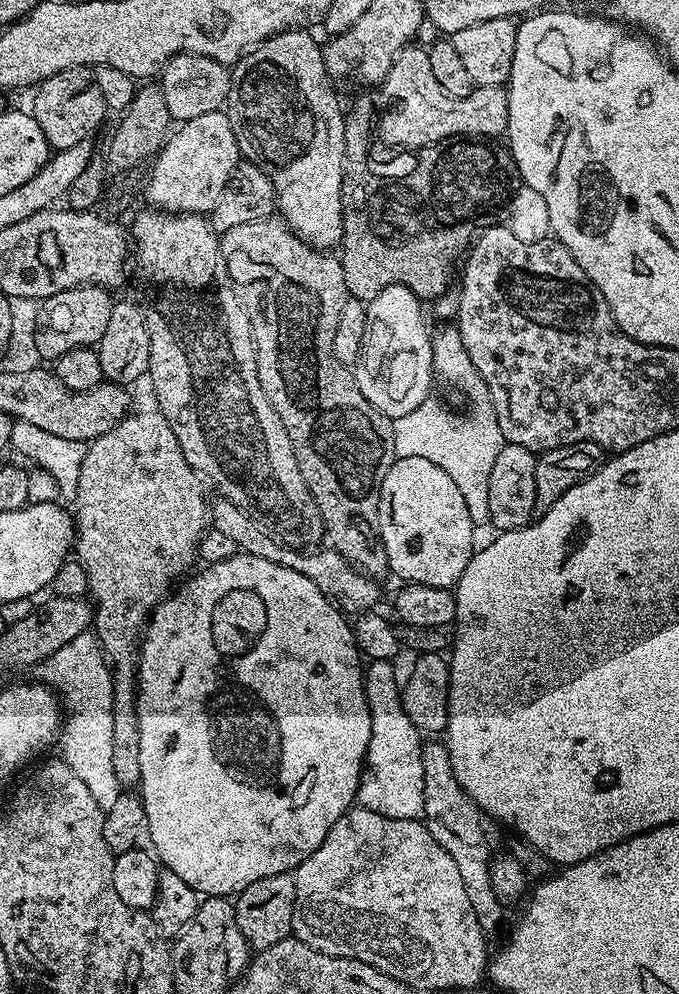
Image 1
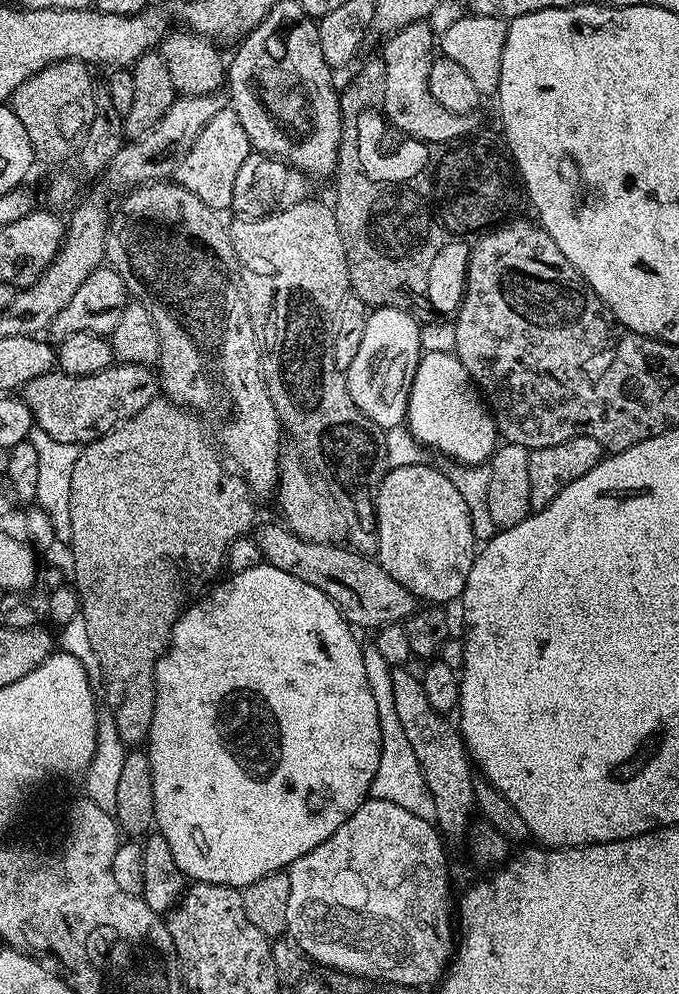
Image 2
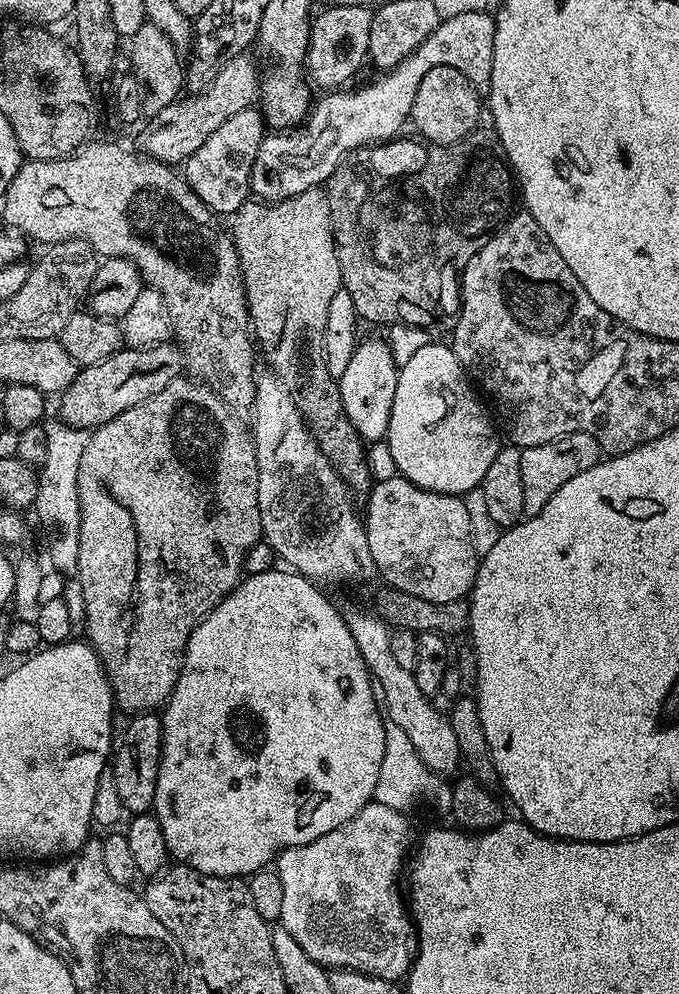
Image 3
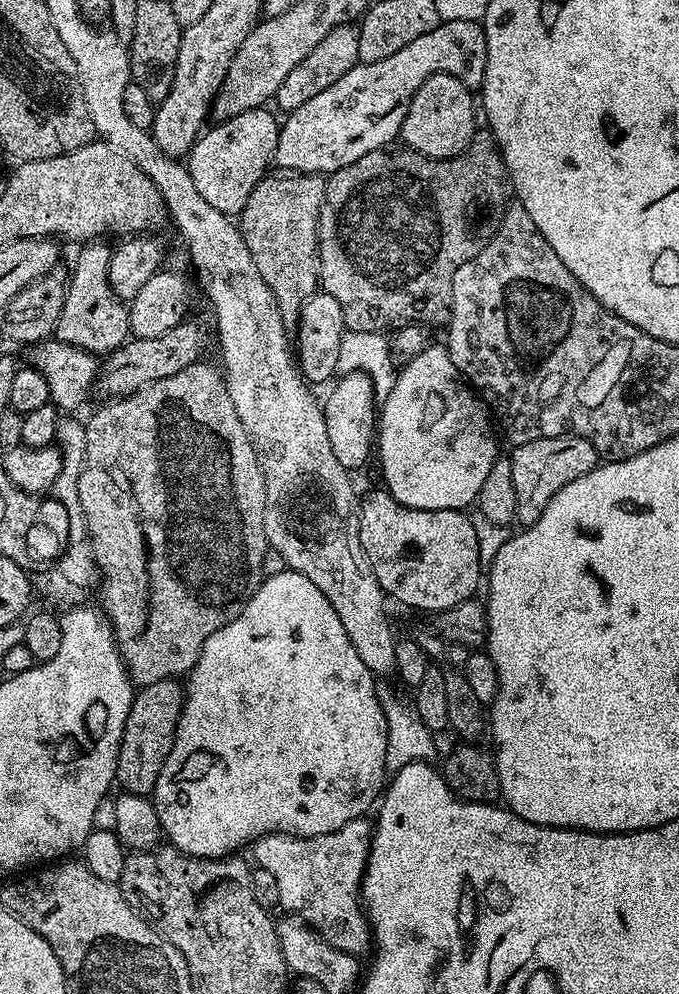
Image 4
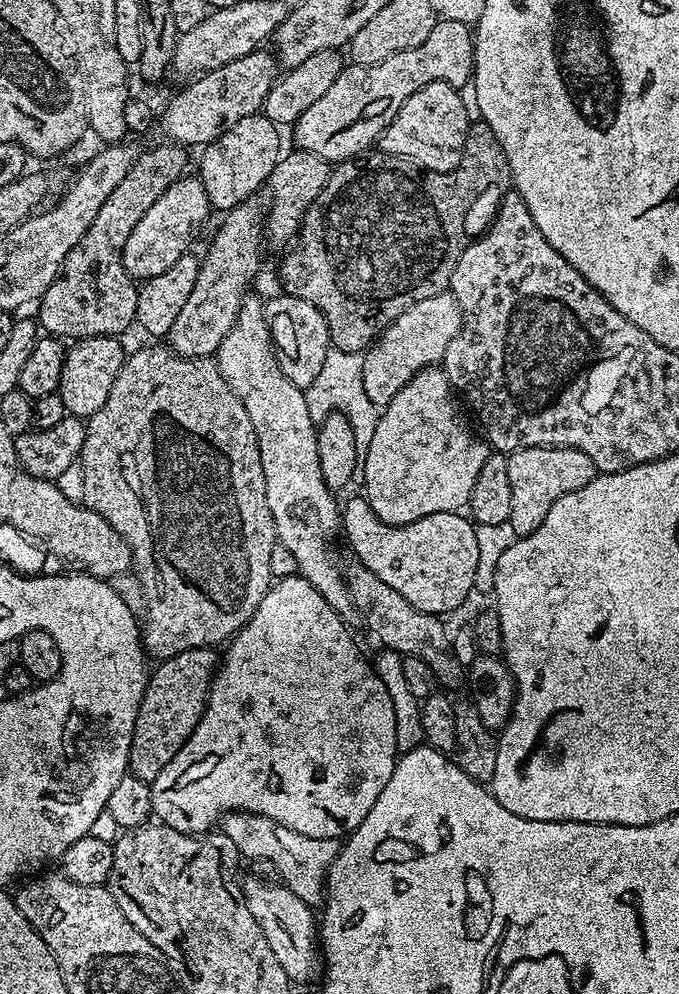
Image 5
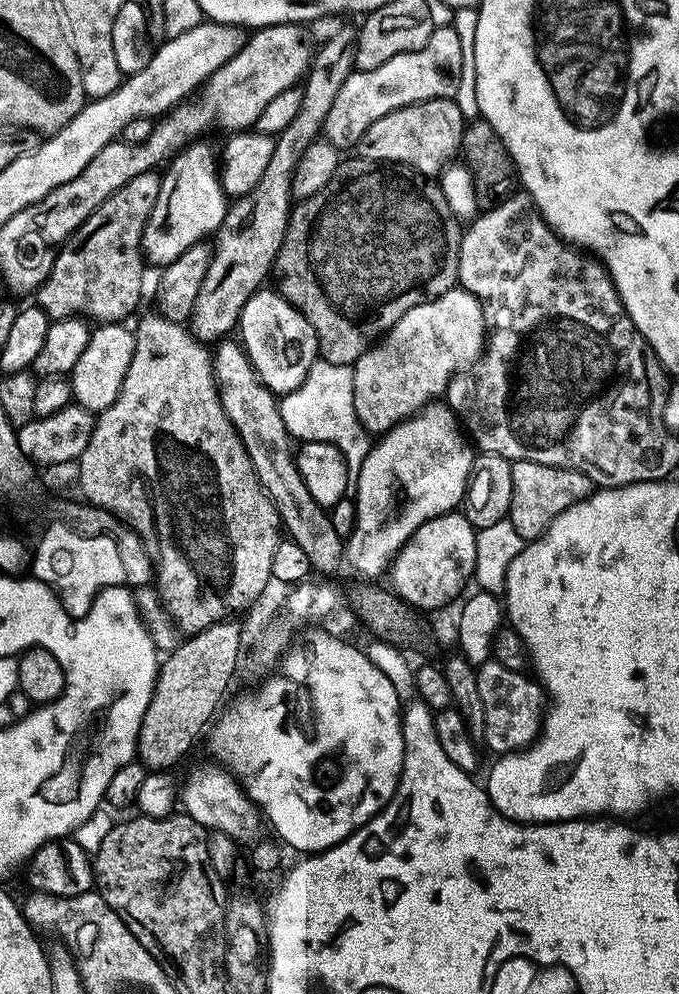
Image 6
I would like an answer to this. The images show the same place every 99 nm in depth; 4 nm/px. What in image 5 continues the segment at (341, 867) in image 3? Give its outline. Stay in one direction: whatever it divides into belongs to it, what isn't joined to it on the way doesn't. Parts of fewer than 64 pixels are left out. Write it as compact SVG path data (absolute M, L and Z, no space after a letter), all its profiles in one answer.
M253 812L227 813L222 820L222 831L226 838L230 838L230 842L234 842L241 857L274 862L284 887L298 894L302 902L310 906L323 905L328 866L340 853L340 840L306 838L306 834L298 834L298 830L289 830L288 827Z

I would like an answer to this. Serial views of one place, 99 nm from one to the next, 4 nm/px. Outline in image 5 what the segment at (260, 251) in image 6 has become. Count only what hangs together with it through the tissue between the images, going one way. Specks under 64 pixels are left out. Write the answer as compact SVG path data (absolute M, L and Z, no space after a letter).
M257 194L246 198L238 206L227 209L224 221L220 224L220 229L216 232L216 237L212 240L212 245L208 248L208 253L203 253L202 263L200 265L200 273L198 274L198 282L194 282L194 290L190 290L190 299L182 306L182 310L178 314L177 320L174 321L174 326L170 326L168 335L166 337L167 347L171 348L175 355L182 358L212 358L215 357L216 351L222 346L222 338L226 338L226 334L230 334L230 330L234 326L234 322L240 313L240 307L244 305L246 297L249 295L248 283L255 278L260 272L260 247L266 244L266 200L263 195Z

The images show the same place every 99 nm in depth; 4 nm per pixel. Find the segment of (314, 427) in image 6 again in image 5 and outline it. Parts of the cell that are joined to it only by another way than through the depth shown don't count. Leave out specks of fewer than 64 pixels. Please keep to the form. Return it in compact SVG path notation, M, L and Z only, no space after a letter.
M335 346L329 347L326 354L326 362L322 362L322 370L318 378L305 391L306 406L310 410L313 420L323 422L334 412L340 412L354 430L354 442L356 443L356 455L362 458L370 446L370 438L374 438L376 424L380 420L378 406L370 402L370 398L364 389L362 368L364 366L363 355L359 352L347 352Z

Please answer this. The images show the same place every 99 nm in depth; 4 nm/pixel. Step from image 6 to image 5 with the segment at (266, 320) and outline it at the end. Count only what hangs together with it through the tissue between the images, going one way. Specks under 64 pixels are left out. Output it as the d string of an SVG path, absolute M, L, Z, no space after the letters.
M279 294L272 301L267 301L264 316L268 319L268 329L272 335L272 347L282 366L282 374L294 382L294 386L307 390L318 378L322 370L322 362L326 362L326 354L330 347L328 323L319 309L310 302L297 296Z

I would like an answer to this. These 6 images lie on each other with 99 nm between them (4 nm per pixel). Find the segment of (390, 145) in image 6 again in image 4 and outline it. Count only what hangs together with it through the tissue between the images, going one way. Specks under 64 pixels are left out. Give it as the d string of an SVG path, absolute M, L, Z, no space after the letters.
M439 72L426 78L426 82L418 86L400 127L399 139L404 140L405 146L409 148L407 151L418 156L427 156L429 160L449 160L452 156L462 154L462 150L473 143L478 132L478 104L477 101L476 104L472 101L472 96L473 89L450 74Z

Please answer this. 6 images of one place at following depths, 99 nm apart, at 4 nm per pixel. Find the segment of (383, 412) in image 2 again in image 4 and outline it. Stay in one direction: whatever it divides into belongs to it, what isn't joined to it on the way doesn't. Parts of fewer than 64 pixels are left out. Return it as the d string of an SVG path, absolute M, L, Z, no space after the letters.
M366 372L343 373L331 388L332 393L322 400L326 434L330 434L330 446L334 446L334 458L338 458L338 462L342 462L344 468L355 470L362 467L367 462L368 455L371 452L373 455L374 452L374 429L378 424L376 389L373 388L372 379Z

